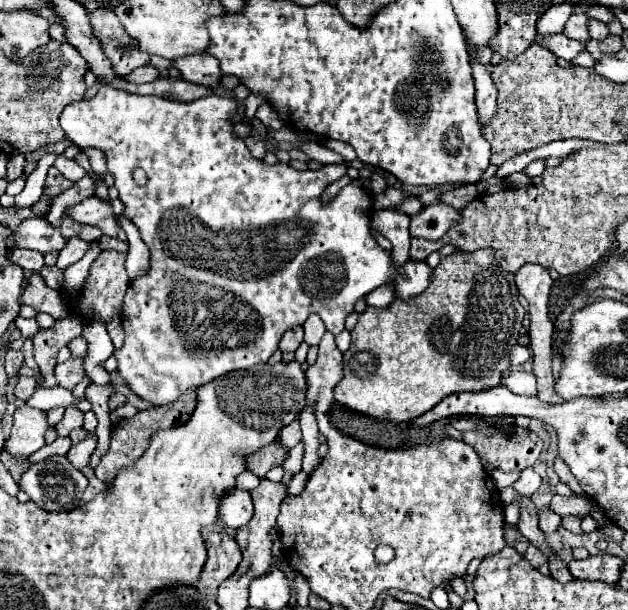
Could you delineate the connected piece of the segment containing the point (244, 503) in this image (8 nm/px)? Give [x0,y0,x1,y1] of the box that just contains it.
[218,487,254,529]

